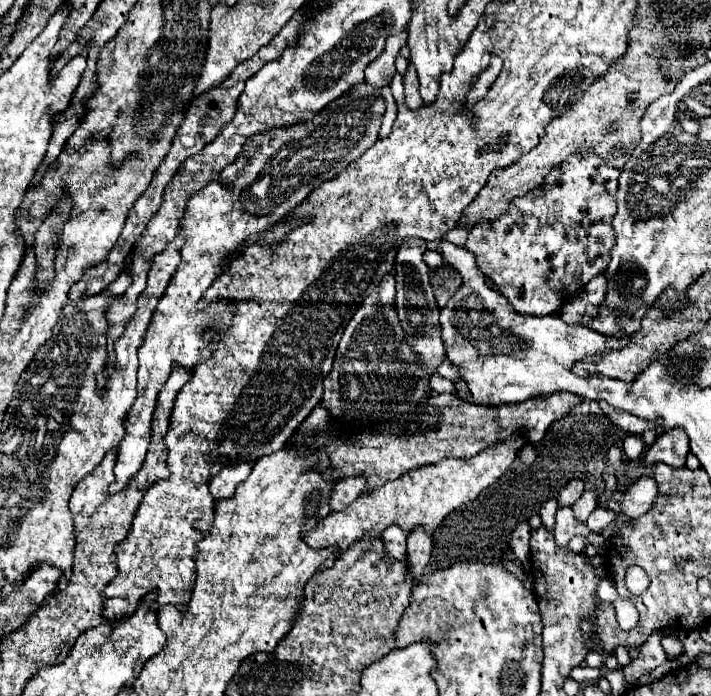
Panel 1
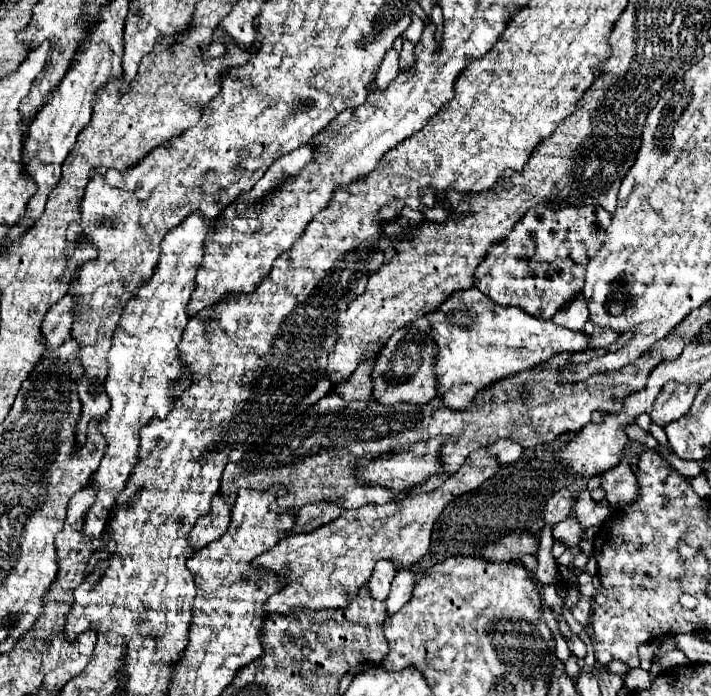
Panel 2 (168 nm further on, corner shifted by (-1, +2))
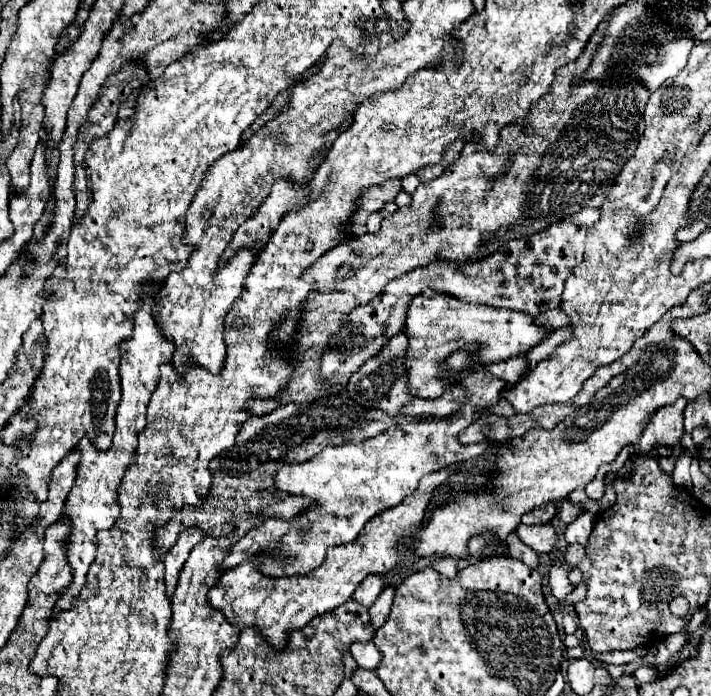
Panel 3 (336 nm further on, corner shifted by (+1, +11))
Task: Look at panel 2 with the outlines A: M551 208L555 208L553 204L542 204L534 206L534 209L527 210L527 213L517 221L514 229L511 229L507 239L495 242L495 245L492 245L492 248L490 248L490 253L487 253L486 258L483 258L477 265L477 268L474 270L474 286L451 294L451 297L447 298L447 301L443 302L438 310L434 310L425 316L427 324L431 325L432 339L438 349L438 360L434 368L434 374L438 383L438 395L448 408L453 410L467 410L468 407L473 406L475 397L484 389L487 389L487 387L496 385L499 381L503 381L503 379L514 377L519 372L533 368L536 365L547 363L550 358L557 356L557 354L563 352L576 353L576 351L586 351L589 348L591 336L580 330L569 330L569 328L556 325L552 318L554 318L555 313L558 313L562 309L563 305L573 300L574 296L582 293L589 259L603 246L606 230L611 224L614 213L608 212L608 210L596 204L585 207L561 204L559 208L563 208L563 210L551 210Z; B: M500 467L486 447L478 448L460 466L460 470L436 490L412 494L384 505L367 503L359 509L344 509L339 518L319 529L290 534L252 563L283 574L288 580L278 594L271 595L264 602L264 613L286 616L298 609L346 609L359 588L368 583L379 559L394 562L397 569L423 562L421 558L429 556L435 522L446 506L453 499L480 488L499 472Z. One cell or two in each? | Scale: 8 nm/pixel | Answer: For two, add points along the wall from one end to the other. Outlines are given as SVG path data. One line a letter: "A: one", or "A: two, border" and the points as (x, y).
A: two, border (473, 286), (497, 304), (516, 305), (532, 316), (551, 319)
B: one

